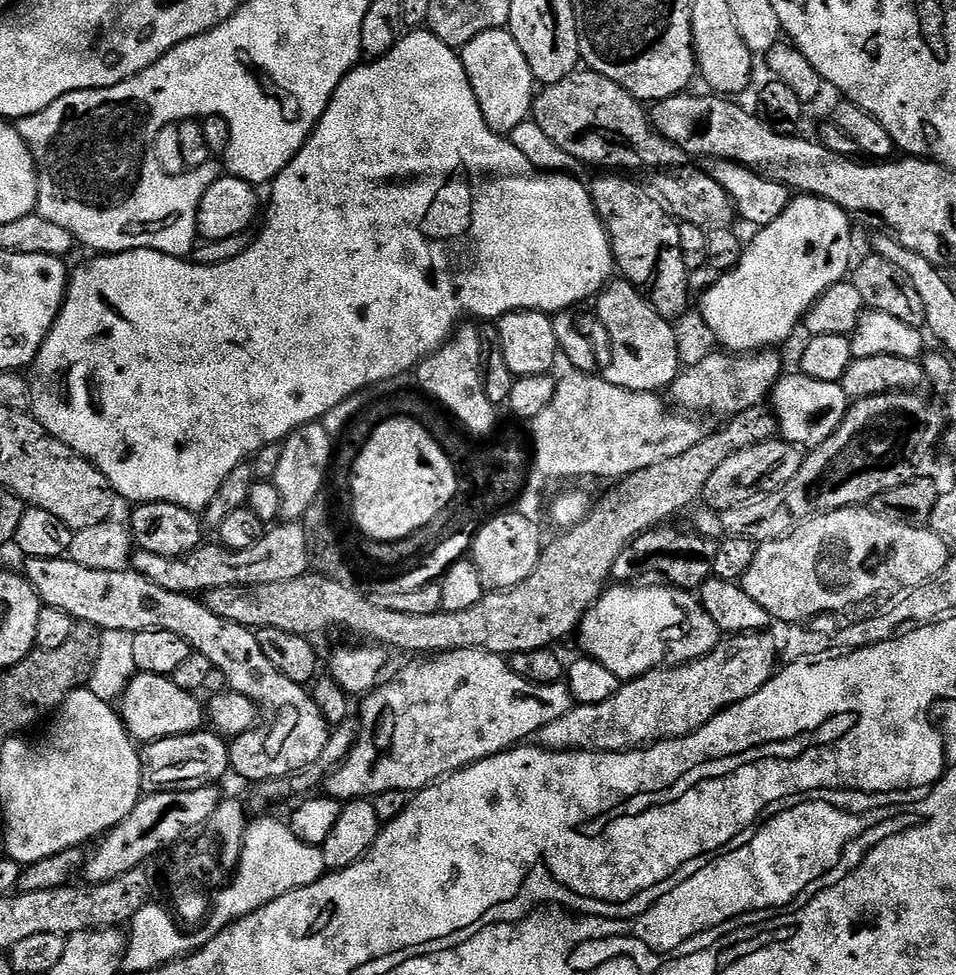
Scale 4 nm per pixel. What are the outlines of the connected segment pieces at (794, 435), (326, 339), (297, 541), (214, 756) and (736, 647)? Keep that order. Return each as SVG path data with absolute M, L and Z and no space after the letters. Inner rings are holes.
M805 374L781 375L772 389L770 408L776 417L779 435L800 448L813 449L839 433L850 405L850 397L840 382L812 380Z
M412 30L409 34L401 35L396 45L384 56L373 59L371 62L361 63L352 69L348 75L342 78L342 82L334 90L332 100L328 103L328 109L322 114L322 118L312 130L308 141L302 146L302 150L291 162L282 169L270 185L272 201L267 201L268 217L264 220L264 229L252 241L252 245L238 258L230 258L230 262L218 262L217 264L198 264L187 259L170 254L162 254L158 250L149 248L135 248L129 252L117 252L115 254L100 254L89 264L84 264L80 269L71 273L68 281L68 291L64 293L64 304L60 307L58 318L54 326L49 330L47 338L42 342L40 352L37 354L34 367L30 372L32 386L31 415L40 421L40 425L52 436L56 436L66 446L70 446L80 456L84 456L97 470L108 477L113 493L124 500L129 500L129 505L157 504L159 500L167 504L177 504L186 510L197 514L203 513L205 505L209 504L212 496L218 494L219 488L226 481L227 475L239 464L245 463L249 458L261 452L267 444L283 442L296 428L304 424L323 421L328 411L334 410L334 406L345 402L356 393L363 393L367 384L375 386L384 379L394 378L403 372L411 372L425 356L431 356L441 346L448 343L454 329L465 318L491 320L496 322L509 312L532 311L555 314L565 310L575 309L575 304L583 300L591 301L609 283L614 272L612 258L612 243L608 241L608 231L596 213L596 207L592 201L591 191L586 187L583 179L567 174L554 172L542 172L528 161L526 154L518 150L518 146L512 144L511 139L505 138L501 133L494 131L484 120L482 110L478 106L478 98L470 86L470 78L466 74L464 64L460 61L457 49L451 48L446 42L442 42L431 30Z
M300 522L282 523L286 524L277 523L272 526L277 526L277 528L269 527L261 540L254 542L254 546L243 550L226 548L219 542L213 542L213 544L201 543L200 547L184 556L163 556L162 554L150 554L136 550L133 551L130 568L131 571L137 572L142 578L154 582L154 586L162 586L162 590L185 594L203 594L214 588L243 588L246 584L265 584L266 582L278 582L279 580L307 576L310 572L309 529L305 525L304 529Z
M201 730L167 736L161 740L145 743L140 757L140 774L143 783L157 792L181 792L195 788L210 788L219 785L224 775L229 775L229 745L225 737L212 730Z
M761 630L729 635L700 660L656 668L636 680L621 683L618 691L610 698L606 698L606 702L576 704L565 716L550 722L539 732L539 743L545 748L557 750L592 749L598 752L627 752L629 748L651 746L658 740L677 740L680 736L690 736L710 723L719 712L762 690L762 686L766 686L766 682L772 679L774 669L777 667L776 640L772 636L767 636L768 634L767 631Z

